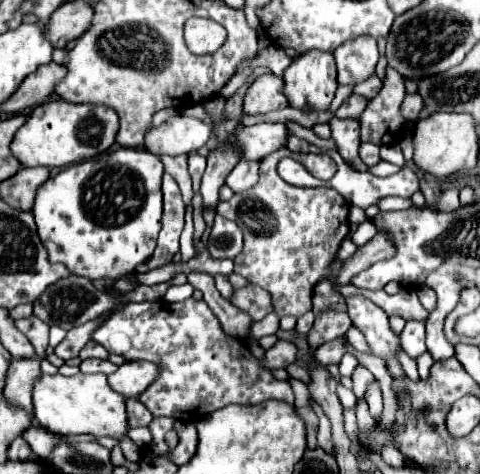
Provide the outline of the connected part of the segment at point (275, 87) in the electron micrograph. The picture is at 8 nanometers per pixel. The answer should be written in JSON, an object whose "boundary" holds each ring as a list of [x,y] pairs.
{"boundary":[[[273,73],[259,75],[245,95],[243,113],[269,113],[289,107],[289,99],[283,93],[283,77]]]}

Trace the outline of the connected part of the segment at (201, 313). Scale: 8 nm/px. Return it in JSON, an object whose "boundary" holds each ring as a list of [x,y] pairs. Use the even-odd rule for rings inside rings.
{"boundary":[[[163,299],[145,303],[127,303],[113,311],[91,335],[91,341],[103,345],[109,353],[119,353],[129,361],[143,359],[161,367],[159,379],[141,395],[143,405],[155,417],[175,417],[181,421],[199,421],[225,405],[261,405],[275,399],[293,405],[289,381],[275,379],[259,367],[247,345],[223,333],[219,319],[203,299],[167,303]]]}

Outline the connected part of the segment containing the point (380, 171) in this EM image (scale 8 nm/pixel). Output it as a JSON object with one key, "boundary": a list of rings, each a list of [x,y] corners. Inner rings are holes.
{"boundary":[[[379,161],[379,163],[377,163],[377,167],[371,167],[369,171],[371,171],[373,175],[385,177],[385,175],[393,175],[393,173],[397,173],[397,171],[399,171],[399,167],[397,167],[397,165],[393,165],[393,163],[387,163],[387,161]]]}

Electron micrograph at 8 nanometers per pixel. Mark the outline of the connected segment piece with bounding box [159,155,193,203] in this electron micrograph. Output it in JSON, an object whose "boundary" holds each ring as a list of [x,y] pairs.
{"boundary":[[[177,155],[177,157],[159,157],[163,167],[173,175],[173,179],[179,183],[179,189],[183,193],[185,203],[191,201],[193,197],[193,189],[191,189],[191,177],[187,173],[187,157],[185,155]]]}

